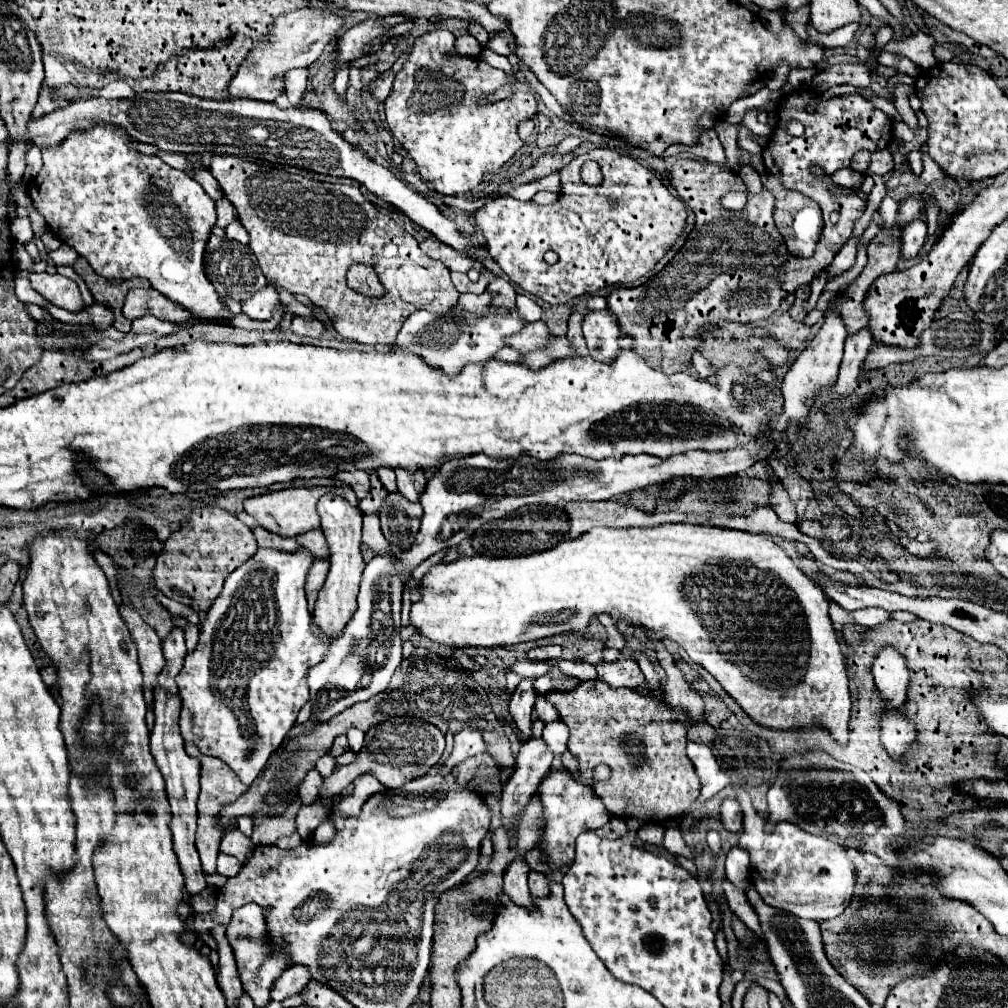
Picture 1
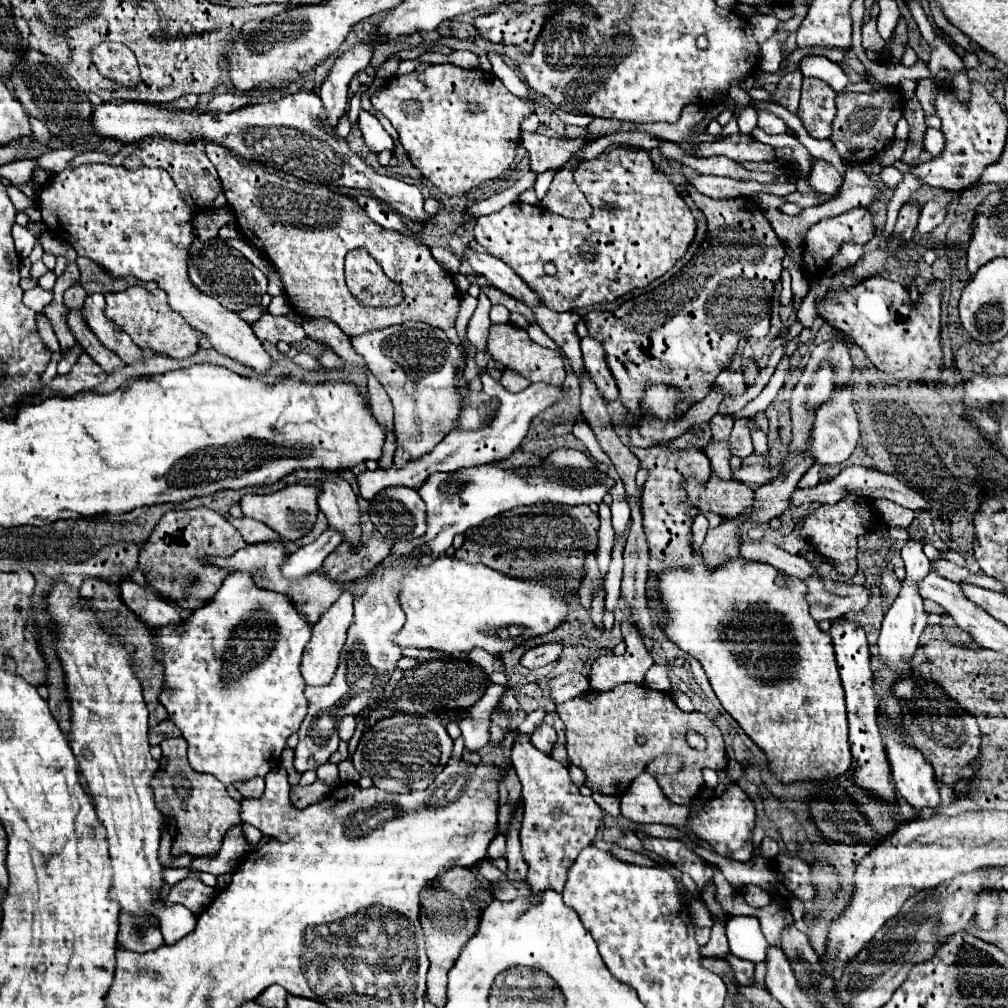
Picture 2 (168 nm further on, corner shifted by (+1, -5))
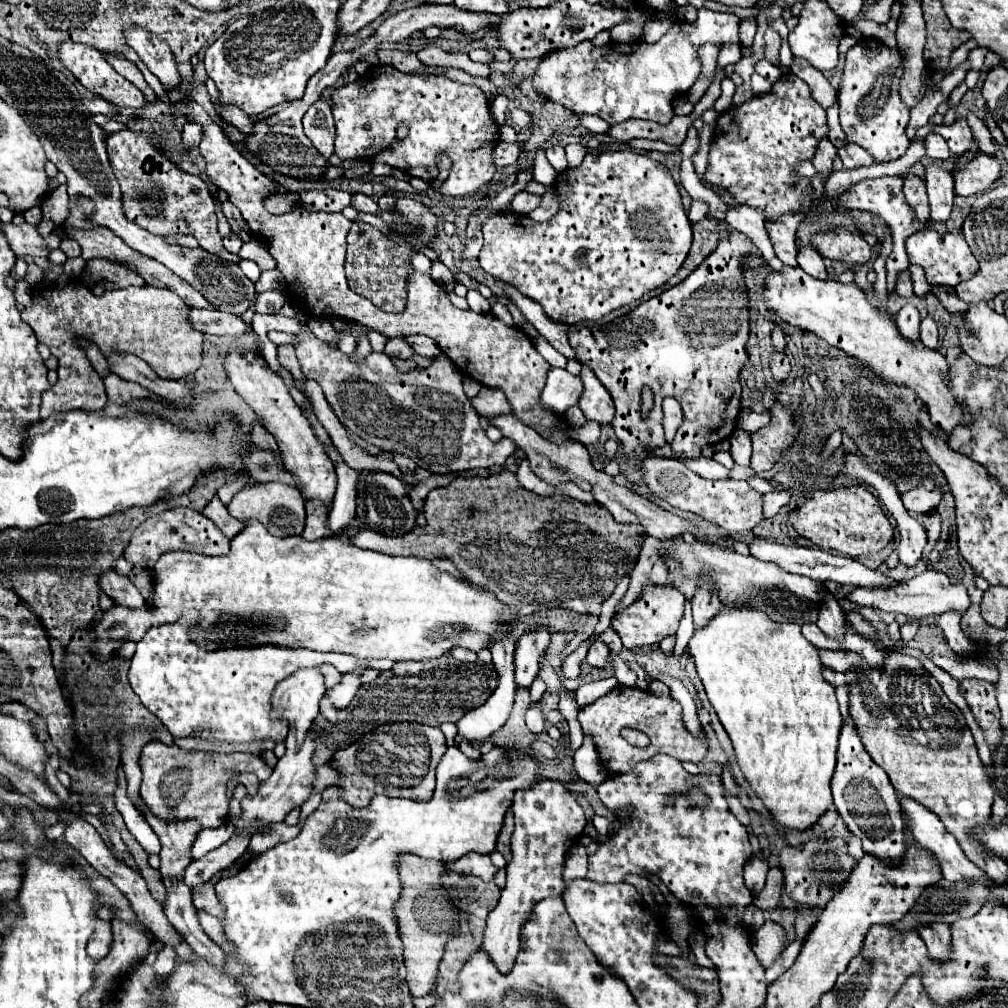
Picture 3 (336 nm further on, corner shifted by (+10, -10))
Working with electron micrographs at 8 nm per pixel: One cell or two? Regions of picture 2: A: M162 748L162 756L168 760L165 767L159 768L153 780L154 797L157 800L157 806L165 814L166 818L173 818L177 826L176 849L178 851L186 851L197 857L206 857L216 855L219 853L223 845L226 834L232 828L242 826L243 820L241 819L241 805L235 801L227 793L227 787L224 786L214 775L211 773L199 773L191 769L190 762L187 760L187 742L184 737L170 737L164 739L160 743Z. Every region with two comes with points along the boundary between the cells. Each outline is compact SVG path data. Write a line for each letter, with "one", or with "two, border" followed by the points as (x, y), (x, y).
A: one

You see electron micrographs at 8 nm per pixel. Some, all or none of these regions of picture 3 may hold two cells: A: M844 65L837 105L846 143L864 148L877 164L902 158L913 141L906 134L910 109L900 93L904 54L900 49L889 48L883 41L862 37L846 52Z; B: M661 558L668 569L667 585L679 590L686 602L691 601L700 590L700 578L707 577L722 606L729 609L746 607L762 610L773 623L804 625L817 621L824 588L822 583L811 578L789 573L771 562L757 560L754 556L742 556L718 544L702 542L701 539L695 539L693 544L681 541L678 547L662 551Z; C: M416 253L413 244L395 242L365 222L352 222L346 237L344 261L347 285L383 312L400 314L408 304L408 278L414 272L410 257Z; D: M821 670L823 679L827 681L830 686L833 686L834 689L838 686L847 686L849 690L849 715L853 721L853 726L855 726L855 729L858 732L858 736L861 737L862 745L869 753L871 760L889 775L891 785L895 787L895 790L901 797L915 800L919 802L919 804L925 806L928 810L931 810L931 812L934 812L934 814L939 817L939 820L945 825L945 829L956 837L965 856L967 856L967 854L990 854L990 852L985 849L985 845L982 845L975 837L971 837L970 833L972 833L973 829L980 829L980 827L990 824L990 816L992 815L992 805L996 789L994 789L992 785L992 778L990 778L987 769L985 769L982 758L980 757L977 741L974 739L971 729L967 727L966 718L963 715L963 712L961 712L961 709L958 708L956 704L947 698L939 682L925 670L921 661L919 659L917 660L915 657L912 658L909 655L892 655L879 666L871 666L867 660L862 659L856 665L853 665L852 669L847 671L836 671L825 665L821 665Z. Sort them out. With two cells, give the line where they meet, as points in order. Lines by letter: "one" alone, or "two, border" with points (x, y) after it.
A: one
B: one
C: one
D: one

